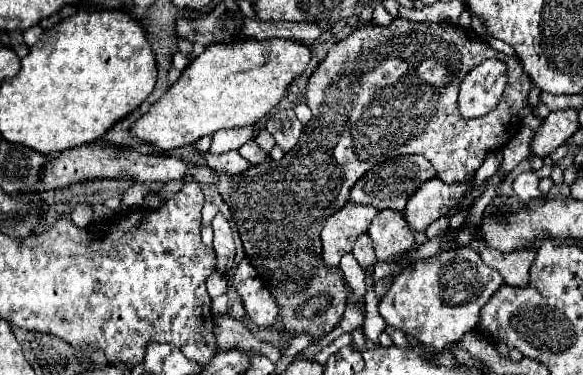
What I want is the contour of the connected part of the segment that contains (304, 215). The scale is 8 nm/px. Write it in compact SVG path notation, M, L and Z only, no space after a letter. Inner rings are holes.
M395 18L389 26L367 24L363 28L353 30L345 40L331 46L327 58L317 66L317 70L309 76L305 88L305 102L313 112L313 118L303 128L303 134L297 146L283 156L281 162L269 160L257 164L253 170L243 176L221 176L211 168L187 166L183 160L165 154L139 154L137 150L117 150L113 146L105 146L99 142L77 146L61 152L57 158L49 162L45 168L45 188L65 188L73 182L91 180L91 178L135 178L141 182L163 182L163 180L183 180L193 178L203 184L215 184L223 200L233 212L237 222L245 254L253 260L255 268L261 272L265 286L277 300L281 308L283 328L295 334L315 334L317 338L331 332L345 310L347 292L343 286L343 272L335 268L325 268L321 264L321 228L327 216L341 210L349 202L349 192L353 184L375 164L381 164L387 158L399 154L421 154L429 158L433 164L437 178L445 184L465 184L471 180L479 166L485 162L487 154L507 146L507 142L521 130L519 110L527 106L527 96L531 90L531 80L523 72L521 62L515 56L505 56L485 42L473 36L465 36L465 32L449 22L411 22L407 18ZM499 58L507 64L509 84L503 92L497 108L491 114L481 118L463 118L457 106L459 84L481 60ZM317 294L331 294L333 304L329 312L313 320L297 318L299 306Z

